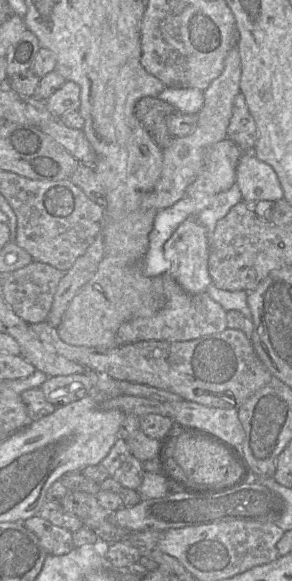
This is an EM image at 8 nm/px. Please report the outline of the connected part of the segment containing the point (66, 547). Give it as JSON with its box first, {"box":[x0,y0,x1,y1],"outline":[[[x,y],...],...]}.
{"box":[23,515,74,555],"outline":[[[36,515],[23,522],[33,532],[49,555],[65,555],[74,548],[73,533]]]}

